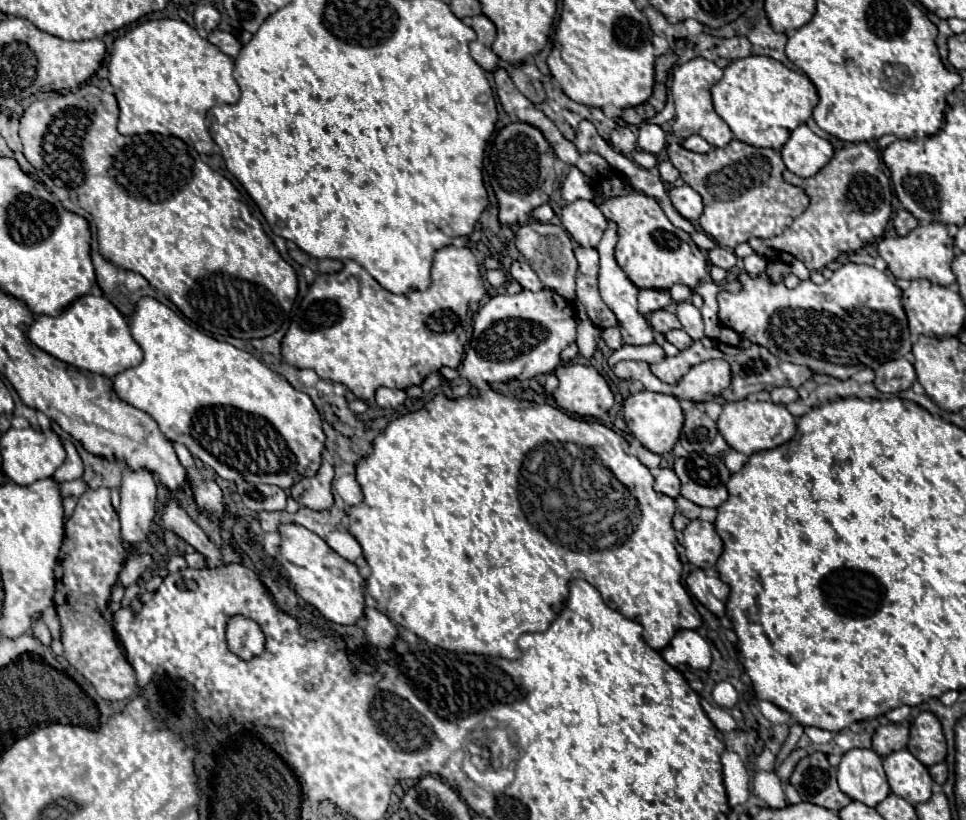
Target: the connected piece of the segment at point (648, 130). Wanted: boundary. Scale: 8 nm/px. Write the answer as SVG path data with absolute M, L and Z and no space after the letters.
M643 123L639 127L639 137L637 137L637 145L639 149L647 151L647 153L661 153L665 147L667 147L667 137L665 137L665 131L659 127L659 125L653 125L653 123Z

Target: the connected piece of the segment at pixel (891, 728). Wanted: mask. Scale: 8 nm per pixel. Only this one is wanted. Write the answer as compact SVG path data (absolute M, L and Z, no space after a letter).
M905 723L881 725L873 735L873 751L881 757L905 749L909 743L909 727Z

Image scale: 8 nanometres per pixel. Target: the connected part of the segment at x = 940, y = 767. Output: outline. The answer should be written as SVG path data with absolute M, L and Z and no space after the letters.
M943 763L931 765L931 767L929 767L929 773L931 773L931 777L933 777L933 781L935 781L937 785L943 785L943 783L947 781L947 767L945 767Z

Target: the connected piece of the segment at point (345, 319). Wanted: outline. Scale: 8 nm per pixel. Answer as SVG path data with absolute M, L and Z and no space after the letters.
M447 245L443 249L439 249L435 253L435 261L433 261L433 283L429 289L425 291L409 291L407 295L395 295L387 289L383 289L359 263L355 261L345 261L345 267L339 271L339 273L333 273L333 275L319 275L315 279L315 283L309 287L309 293L303 297L303 301L299 303L297 311L295 311L295 317L289 325L289 331L283 339L283 347L281 347L281 353L283 353L283 359L293 365L293 367L299 367L299 369L313 369L321 379L329 379L329 381L339 381L343 383L345 387L351 389L351 393L359 399L373 399L375 391L379 387L391 387L391 389L407 389L411 385L421 385L423 379L433 373L433 371L439 371L441 367L451 367L451 369L457 369L461 359L463 359L463 345L467 341L467 329L473 325L473 313L479 305L479 301L485 297L485 287L483 287L483 279L481 279L481 269L479 269L479 261L477 257L471 253L471 249L463 247L463 249L457 249L453 245Z

